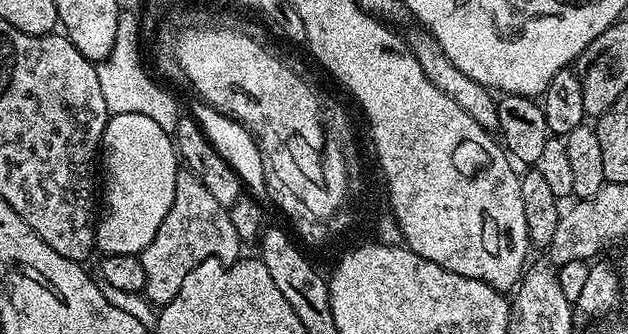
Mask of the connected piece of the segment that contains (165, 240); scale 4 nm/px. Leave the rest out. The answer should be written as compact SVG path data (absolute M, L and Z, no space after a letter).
M187 170L177 171L174 202L170 202L170 214L166 214L166 218L162 218L162 226L158 226L158 234L154 234L154 242L150 242L150 246L146 246L139 255L142 270L146 270L143 295L153 305L169 304L174 298L174 294L178 294L179 288L182 287L186 274L190 274L190 270L194 270L194 266L198 266L202 261L214 259L235 262L241 259L242 241L237 230L234 230L228 211L225 204L218 202L218 198L212 197L210 190L206 190L206 186L202 186L196 173Z

